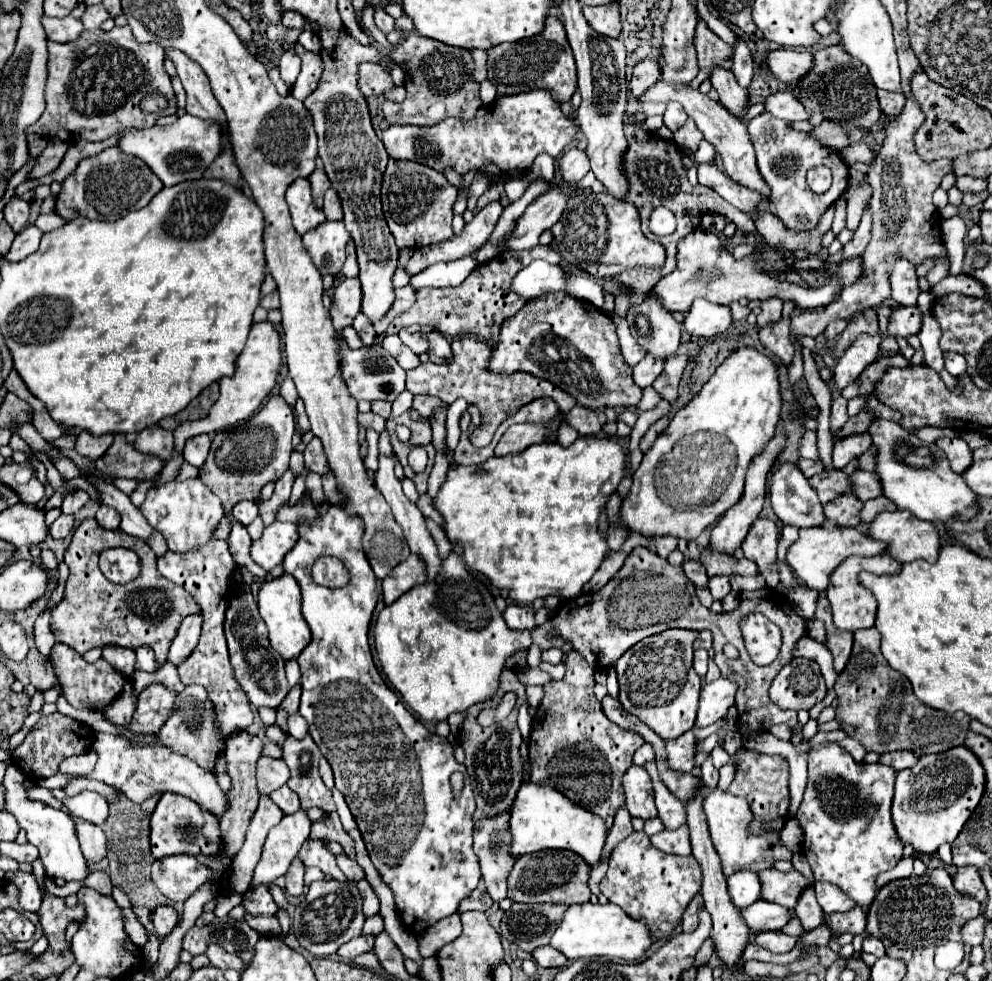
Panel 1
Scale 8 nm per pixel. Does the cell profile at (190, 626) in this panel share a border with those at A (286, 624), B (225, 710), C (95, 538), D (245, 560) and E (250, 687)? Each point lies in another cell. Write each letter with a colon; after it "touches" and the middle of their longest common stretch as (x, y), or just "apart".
A: apart
B: touches (198, 640)
C: touches (177, 632)
D: apart
E: apart

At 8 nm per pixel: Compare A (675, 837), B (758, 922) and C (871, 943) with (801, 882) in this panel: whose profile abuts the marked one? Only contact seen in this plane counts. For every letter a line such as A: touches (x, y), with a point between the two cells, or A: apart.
A: apart
B: touches (776, 903)
C: apart

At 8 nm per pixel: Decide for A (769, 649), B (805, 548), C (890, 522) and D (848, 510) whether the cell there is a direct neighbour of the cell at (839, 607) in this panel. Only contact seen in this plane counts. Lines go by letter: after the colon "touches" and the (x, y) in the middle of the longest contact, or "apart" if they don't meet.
A: apart
B: touches (847, 558)
C: touches (893, 557)
D: apart

